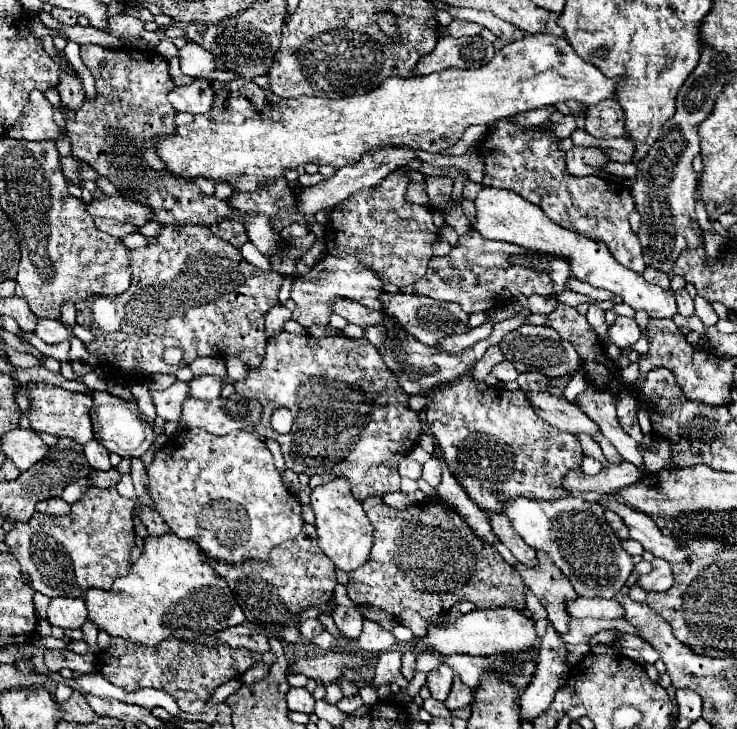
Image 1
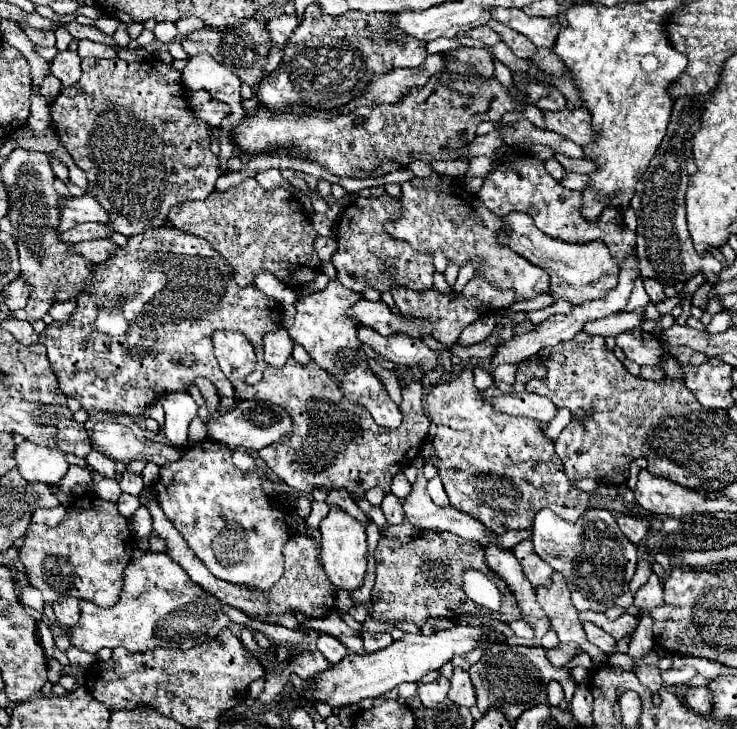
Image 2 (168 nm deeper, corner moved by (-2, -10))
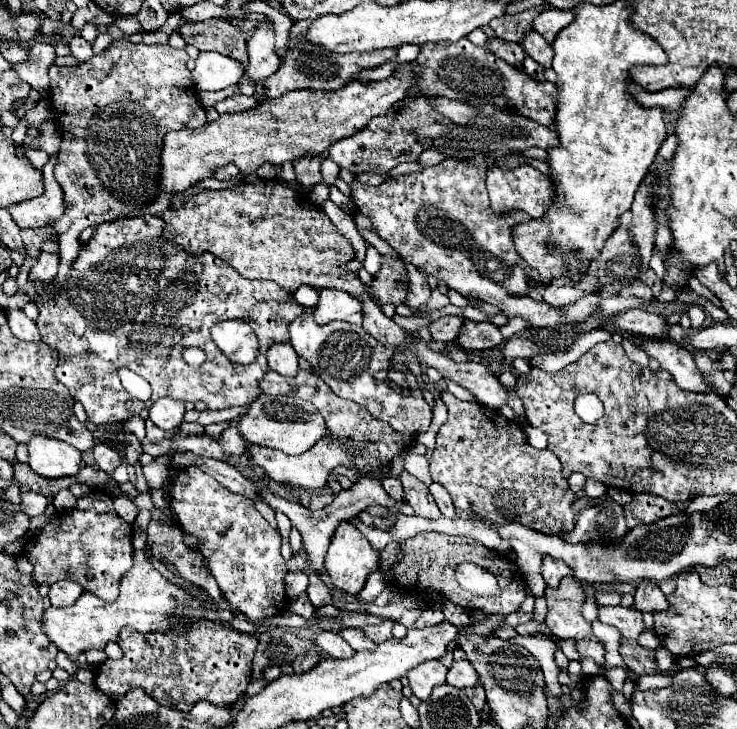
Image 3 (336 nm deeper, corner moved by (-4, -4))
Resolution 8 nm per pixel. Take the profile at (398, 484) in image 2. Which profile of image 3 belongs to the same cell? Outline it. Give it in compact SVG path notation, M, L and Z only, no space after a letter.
M389 476L389 478L383 478L381 484L383 484L383 488L385 488L393 498L403 500L403 486L401 486L401 480L399 480L399 478Z

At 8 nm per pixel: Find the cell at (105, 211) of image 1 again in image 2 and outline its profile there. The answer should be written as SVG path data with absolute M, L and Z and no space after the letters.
M83 194L79 198L75 196L61 198L57 206L59 206L59 220L61 220L59 232L65 232L81 222L101 222L101 224L109 222L109 214L101 208L101 204L91 194Z

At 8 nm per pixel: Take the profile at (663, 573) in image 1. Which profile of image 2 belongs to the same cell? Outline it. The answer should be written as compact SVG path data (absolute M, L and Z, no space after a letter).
M651 574L649 580L635 592L635 606L641 612L647 612L661 604L663 604L663 586L659 582L659 576Z

